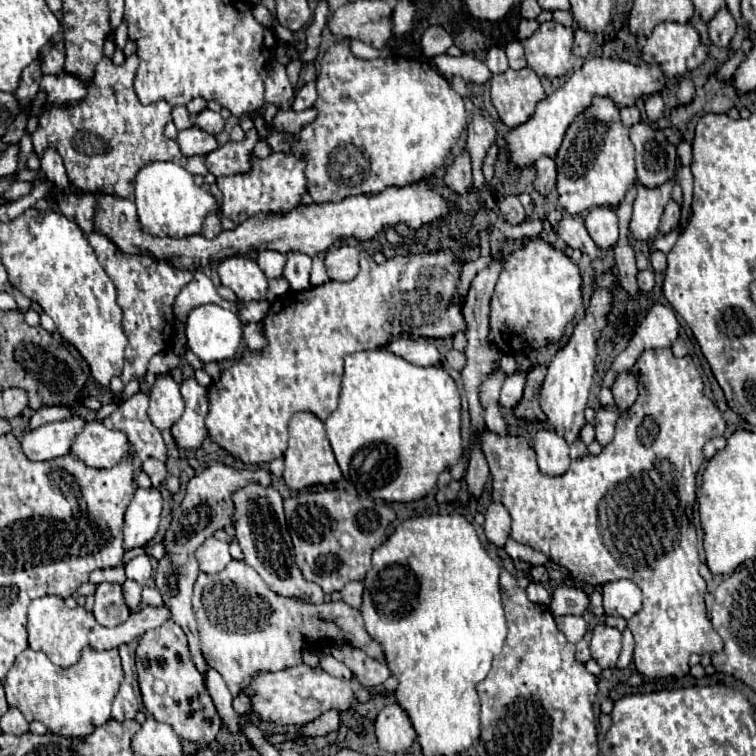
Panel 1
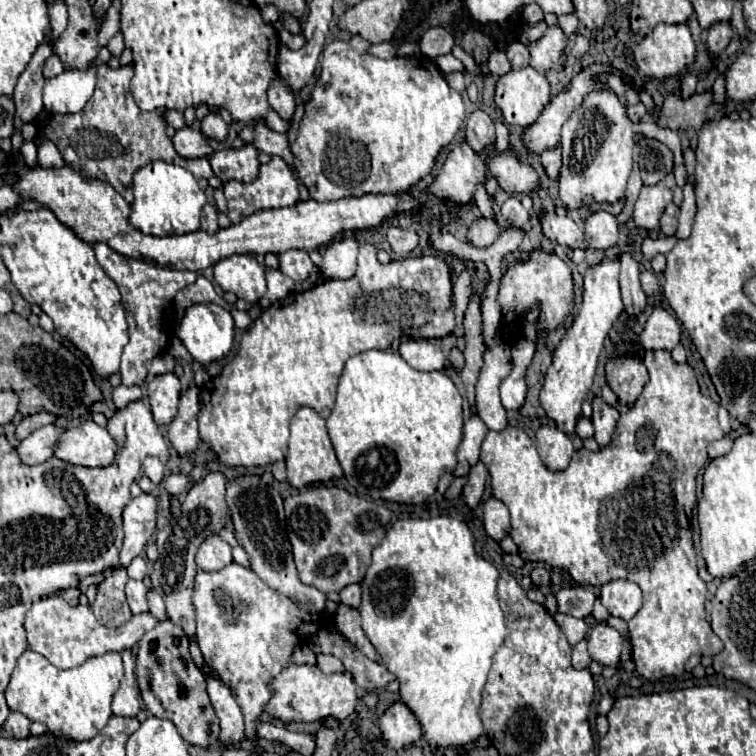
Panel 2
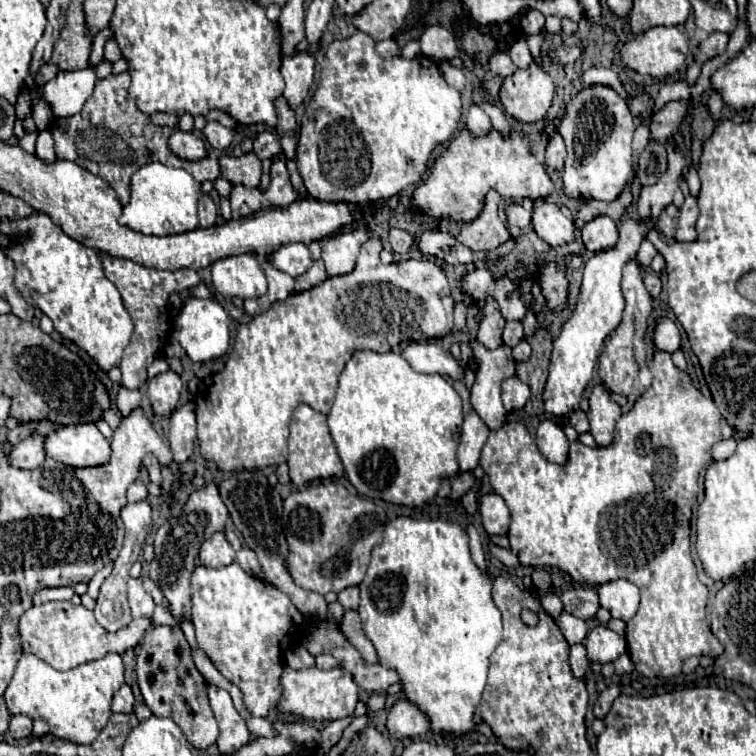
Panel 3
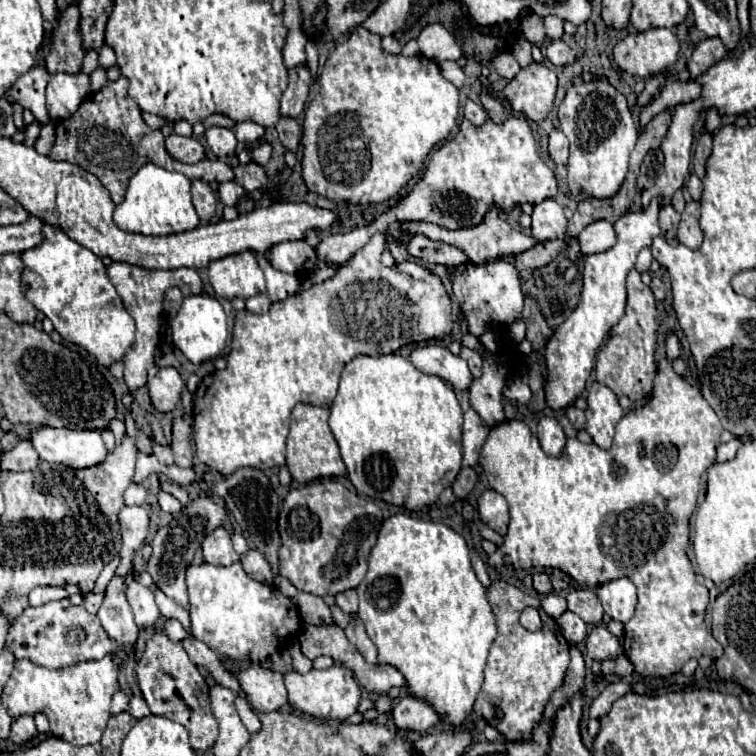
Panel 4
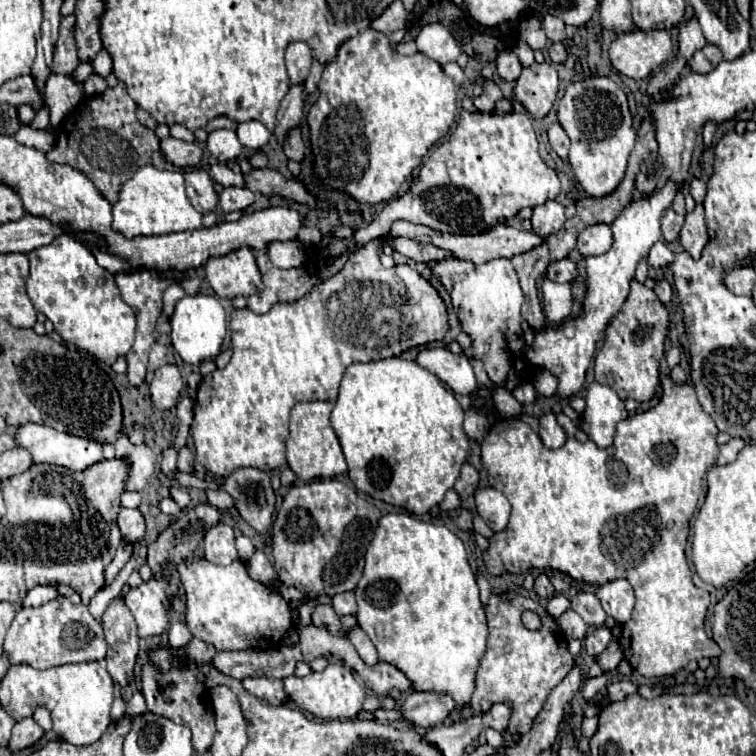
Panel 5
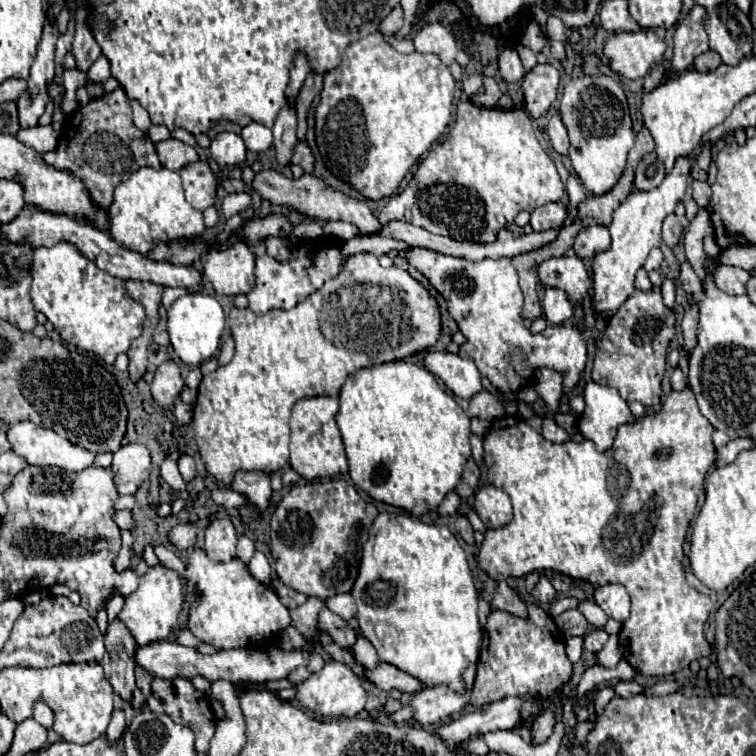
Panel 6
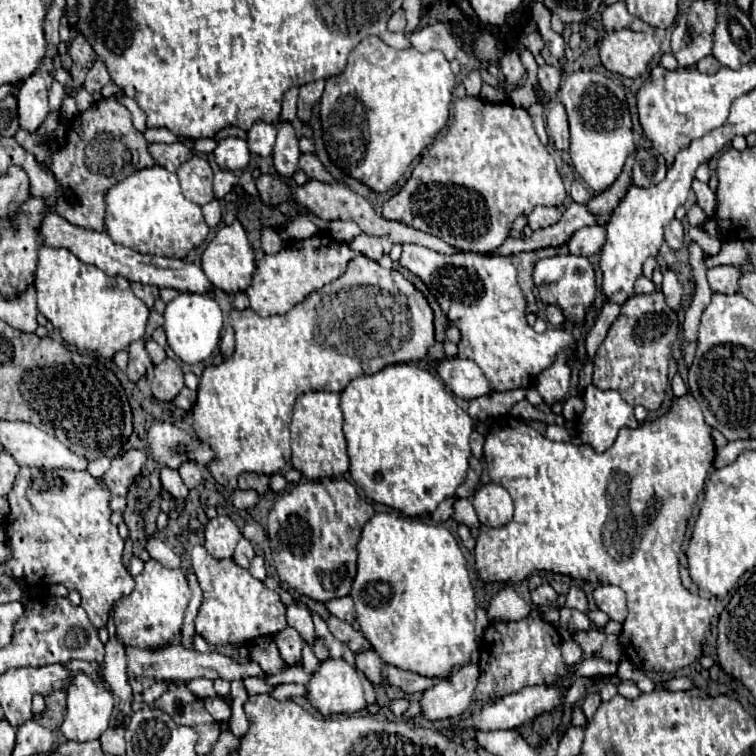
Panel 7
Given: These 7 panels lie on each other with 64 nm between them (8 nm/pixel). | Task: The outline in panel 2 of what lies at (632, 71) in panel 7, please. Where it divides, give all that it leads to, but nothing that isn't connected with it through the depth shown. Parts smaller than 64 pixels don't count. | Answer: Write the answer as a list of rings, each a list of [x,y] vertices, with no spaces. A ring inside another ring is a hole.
[[[658,24],[634,50],[638,72],[650,78],[676,76],[696,60],[696,44],[686,24]]]

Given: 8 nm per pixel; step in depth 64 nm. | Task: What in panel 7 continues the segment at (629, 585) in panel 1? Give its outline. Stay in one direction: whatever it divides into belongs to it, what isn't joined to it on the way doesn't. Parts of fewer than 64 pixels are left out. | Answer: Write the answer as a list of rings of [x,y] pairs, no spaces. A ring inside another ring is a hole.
[[[598,586],[594,590],[594,602],[612,620],[624,622],[628,608],[626,608],[626,594],[624,594],[622,588],[618,588],[618,586]]]

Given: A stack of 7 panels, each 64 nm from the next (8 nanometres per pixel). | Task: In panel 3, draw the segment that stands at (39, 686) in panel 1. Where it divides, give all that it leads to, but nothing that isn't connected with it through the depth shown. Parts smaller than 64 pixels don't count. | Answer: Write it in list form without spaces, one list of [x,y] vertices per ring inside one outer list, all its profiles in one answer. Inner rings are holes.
[[[22,654],[14,676],[4,692],[10,714],[26,714],[48,722],[50,732],[74,744],[90,744],[110,718],[110,702],[114,690],[124,680],[124,664],[120,654],[106,654],[100,660],[86,662],[74,670],[60,672],[34,654]]]

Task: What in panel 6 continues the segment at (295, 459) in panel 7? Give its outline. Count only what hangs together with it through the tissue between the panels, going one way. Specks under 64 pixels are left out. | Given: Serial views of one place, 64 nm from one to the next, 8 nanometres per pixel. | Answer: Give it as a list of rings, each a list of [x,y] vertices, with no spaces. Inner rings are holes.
[[[330,396],[302,398],[294,404],[290,416],[290,466],[304,480],[319,479],[322,476],[338,476],[348,472],[348,460],[344,452],[344,444],[340,438],[340,430],[336,426],[338,400]]]

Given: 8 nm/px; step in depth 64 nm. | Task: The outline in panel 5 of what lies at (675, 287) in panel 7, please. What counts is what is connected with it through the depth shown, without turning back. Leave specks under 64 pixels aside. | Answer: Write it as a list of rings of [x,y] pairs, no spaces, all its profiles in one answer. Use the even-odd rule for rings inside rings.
[[[662,278],[662,280],[656,280],[656,286],[654,286],[654,292],[658,296],[658,300],[662,304],[668,304],[670,298],[672,298],[672,286]]]

